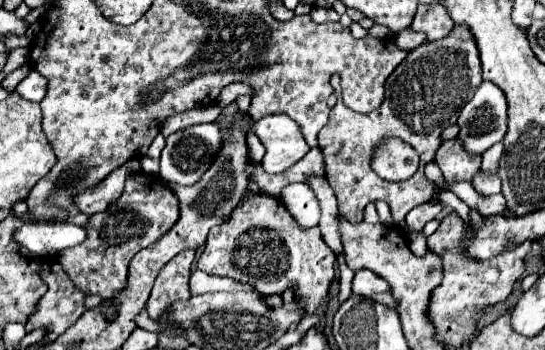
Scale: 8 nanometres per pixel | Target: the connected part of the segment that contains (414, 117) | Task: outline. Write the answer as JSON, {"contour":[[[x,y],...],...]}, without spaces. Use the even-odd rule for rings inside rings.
{"contour":[[[456,26],[444,40],[420,44],[418,48],[410,50],[408,56],[404,58],[404,62],[386,80],[386,100],[382,102],[382,106],[378,110],[372,110],[370,114],[354,114],[354,112],[350,112],[350,108],[344,106],[342,92],[340,92],[340,76],[334,74],[332,76],[332,88],[334,88],[334,94],[338,96],[338,102],[336,102],[336,106],[330,112],[328,124],[318,132],[318,146],[320,146],[322,156],[324,156],[326,180],[330,182],[330,186],[334,188],[334,192],[338,196],[340,216],[346,218],[352,224],[360,224],[364,208],[370,202],[384,200],[390,206],[390,210],[392,210],[394,222],[400,222],[400,220],[404,220],[404,216],[412,208],[428,202],[432,198],[432,194],[434,194],[434,184],[426,178],[424,166],[428,162],[434,162],[434,154],[436,154],[436,150],[442,144],[444,128],[450,126],[450,124],[456,124],[456,120],[460,116],[460,110],[474,96],[474,90],[480,84],[482,84],[482,66],[480,66],[480,58],[478,58],[478,46],[476,46],[474,36],[468,30],[468,26]],[[384,136],[398,136],[398,138],[402,138],[404,142],[408,142],[410,146],[414,146],[420,152],[420,168],[418,168],[418,172],[412,178],[402,180],[402,182],[388,182],[388,180],[382,180],[372,170],[372,166],[370,166],[372,152],[374,152],[376,144]]]}

